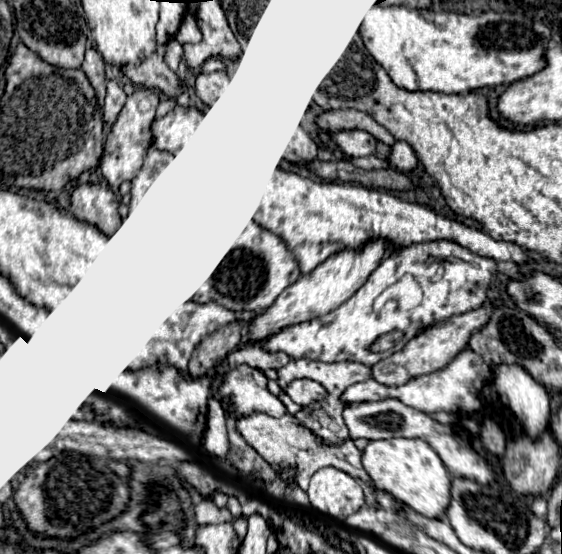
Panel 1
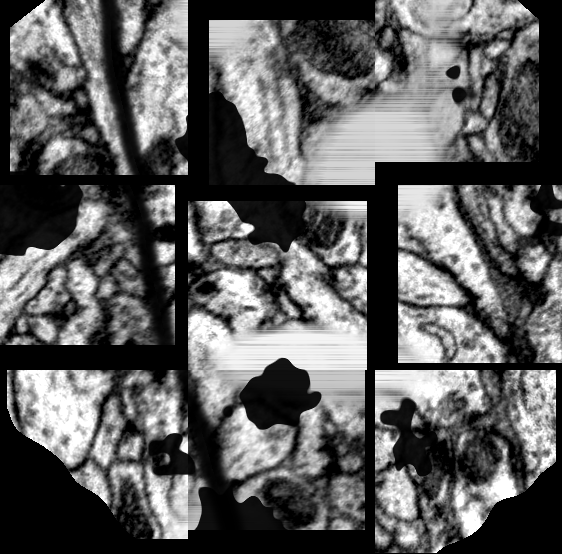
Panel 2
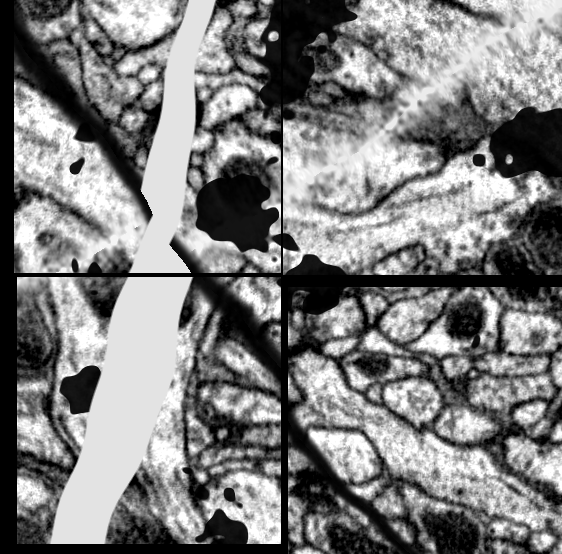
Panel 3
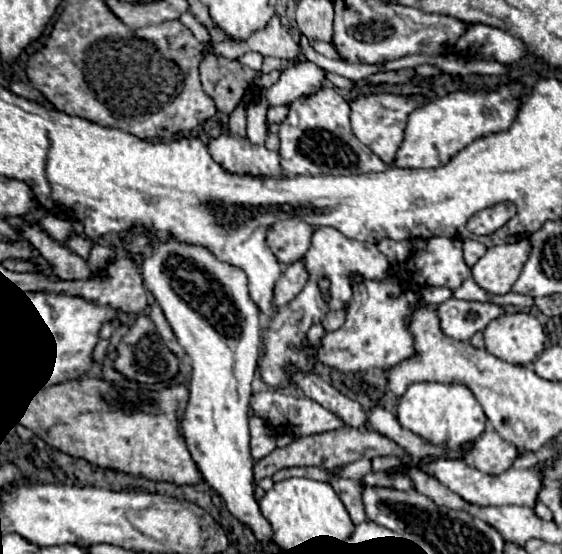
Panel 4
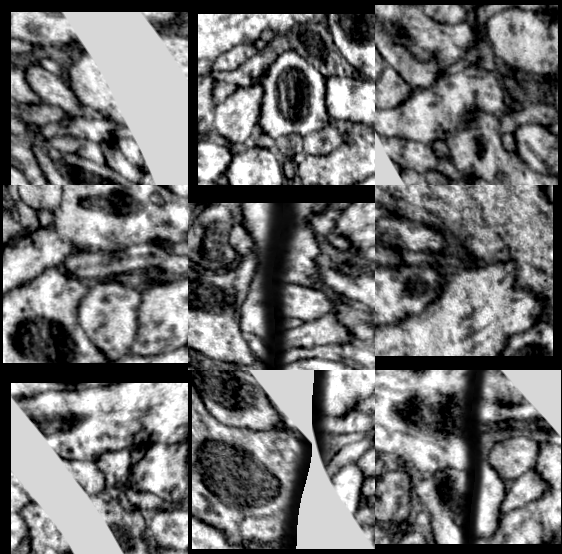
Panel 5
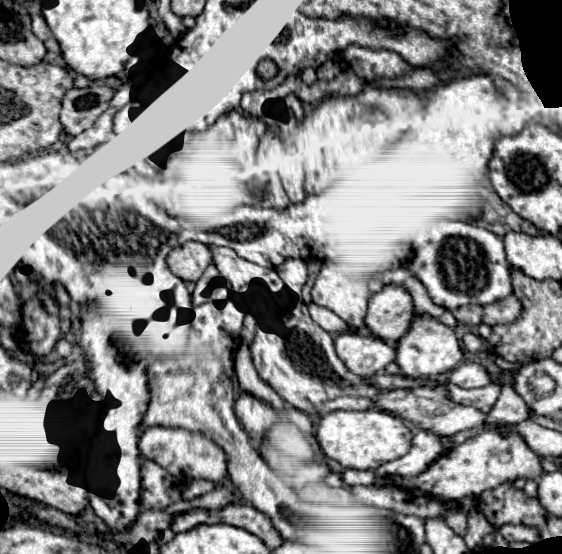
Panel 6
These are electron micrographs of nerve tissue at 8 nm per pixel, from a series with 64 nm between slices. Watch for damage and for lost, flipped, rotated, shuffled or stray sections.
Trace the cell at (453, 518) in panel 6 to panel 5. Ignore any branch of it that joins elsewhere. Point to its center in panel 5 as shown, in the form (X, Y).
(438, 181)

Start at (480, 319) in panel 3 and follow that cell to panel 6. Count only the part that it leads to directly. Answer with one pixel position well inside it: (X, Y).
(462, 265)

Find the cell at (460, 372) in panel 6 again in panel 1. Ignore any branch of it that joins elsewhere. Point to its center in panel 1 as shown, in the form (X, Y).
(486, 522)

